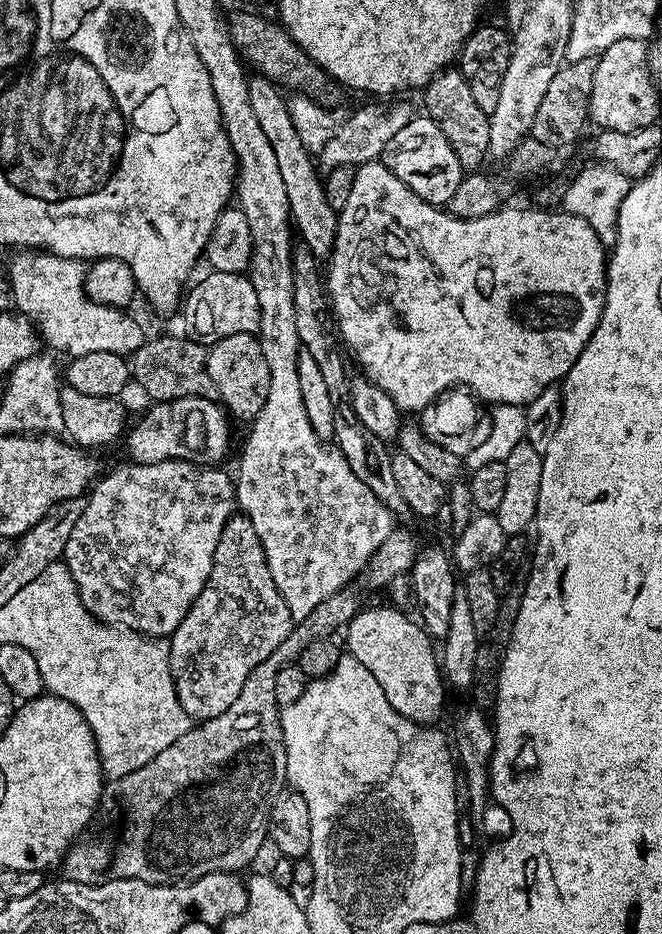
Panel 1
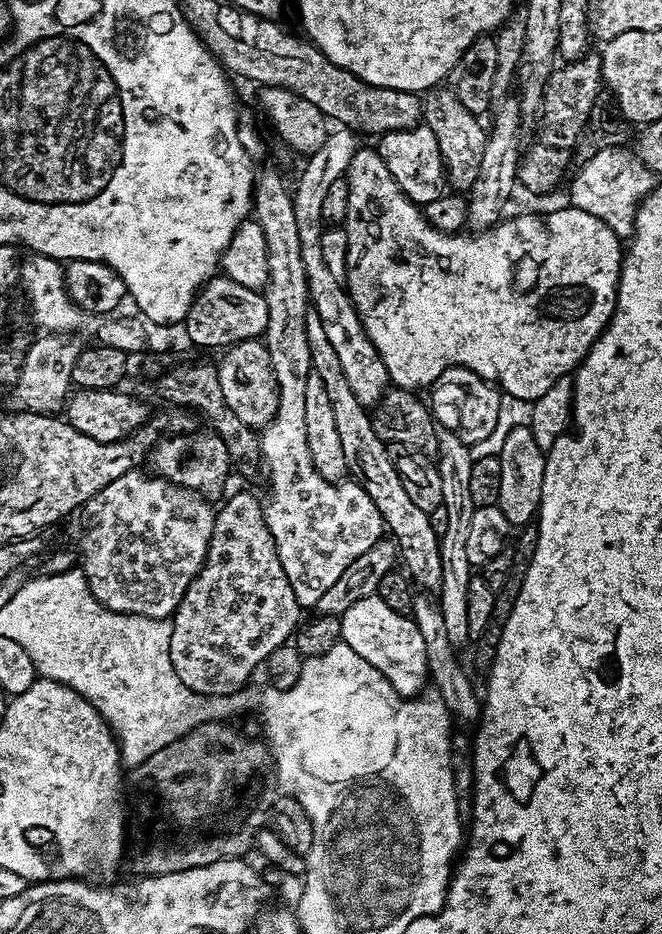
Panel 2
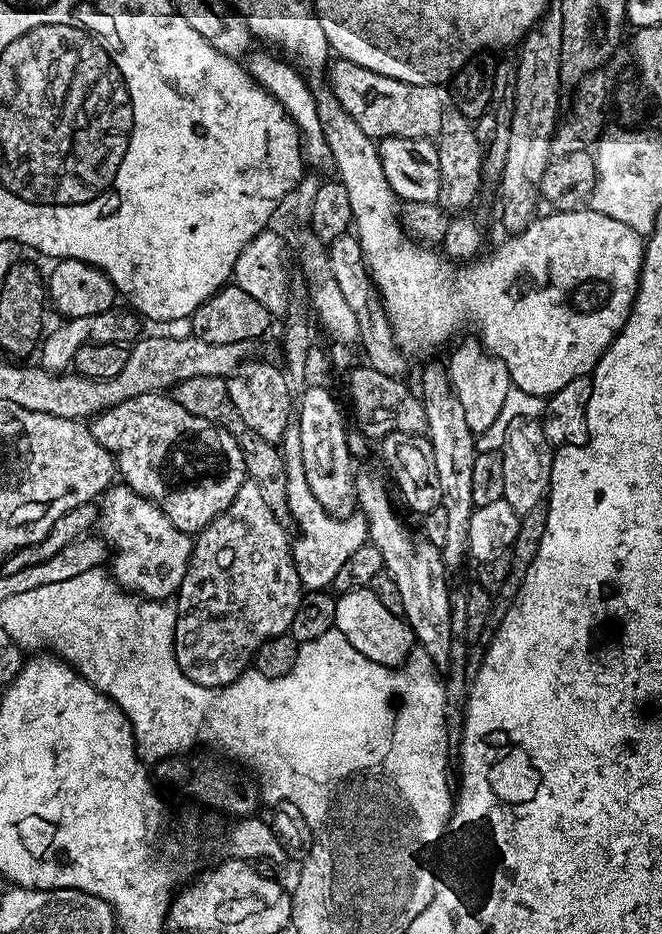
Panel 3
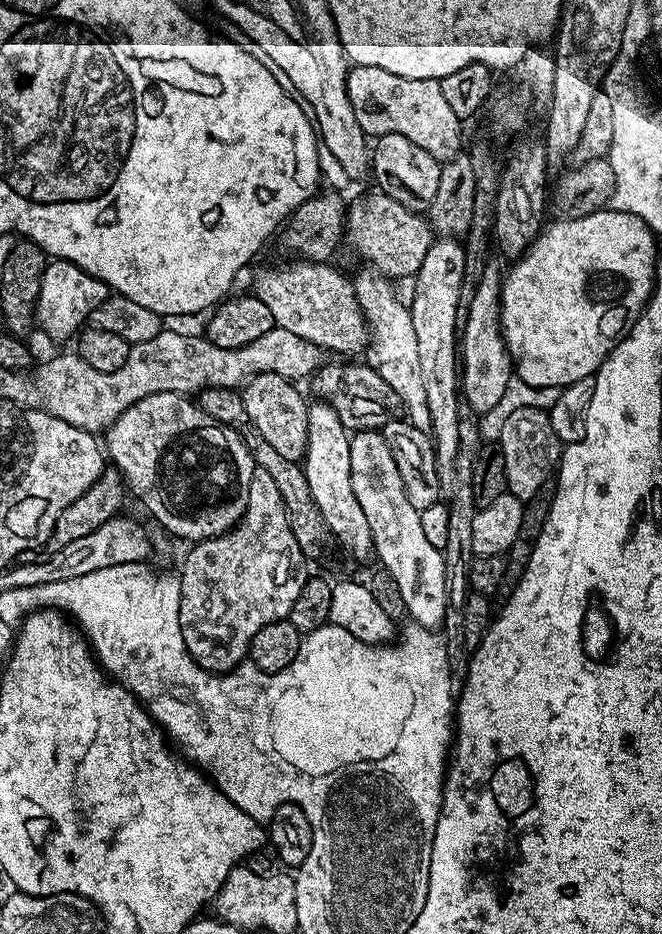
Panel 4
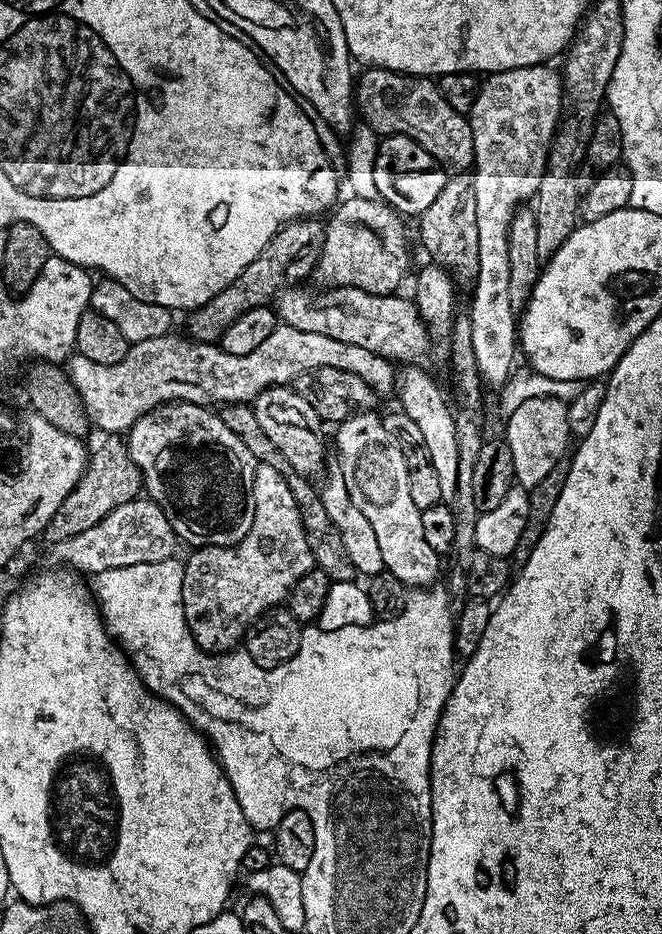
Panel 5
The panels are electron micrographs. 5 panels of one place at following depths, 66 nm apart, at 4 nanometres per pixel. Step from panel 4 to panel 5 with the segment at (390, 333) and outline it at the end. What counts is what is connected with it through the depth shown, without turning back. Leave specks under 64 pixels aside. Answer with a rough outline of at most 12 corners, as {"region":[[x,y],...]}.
{"region":[[420,366],[398,376],[399,407],[422,430],[444,496],[458,482],[453,409]]}

